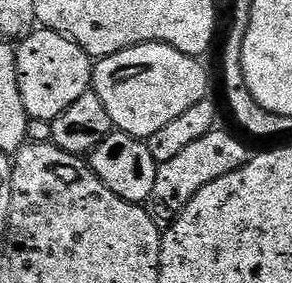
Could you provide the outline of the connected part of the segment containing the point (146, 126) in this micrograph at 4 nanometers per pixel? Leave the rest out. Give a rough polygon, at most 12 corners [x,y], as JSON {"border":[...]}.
{"border":[[145,42],[93,63],[115,131],[145,140],[207,97],[197,57]]}

